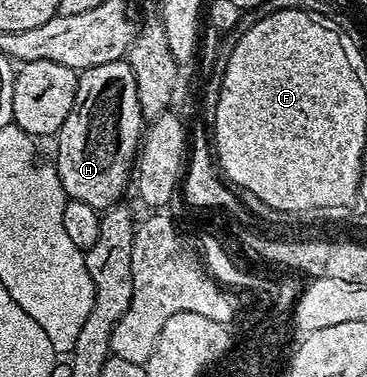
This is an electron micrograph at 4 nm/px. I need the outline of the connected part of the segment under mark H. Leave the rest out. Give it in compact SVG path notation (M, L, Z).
M117 59L111 63L104 65L96 65L95 67L87 67L78 77L78 88L76 89L76 97L72 109L68 113L68 117L64 121L64 125L58 131L56 142L58 142L58 159L56 158L56 166L58 176L62 182L62 187L66 190L67 196L76 201L84 201L88 205L92 205L95 209L109 209L119 202L118 199L126 191L126 186L131 186L132 172L136 167L136 160L140 150L140 144L144 138L144 120L142 110L140 109L140 97L138 96L138 86L136 85L136 77L132 73L129 62Z

